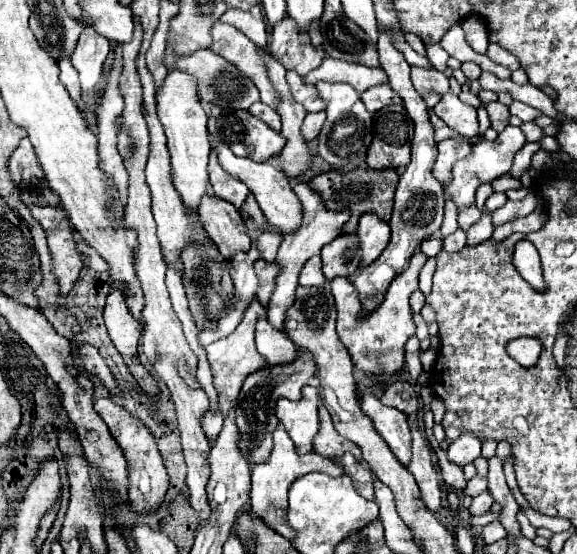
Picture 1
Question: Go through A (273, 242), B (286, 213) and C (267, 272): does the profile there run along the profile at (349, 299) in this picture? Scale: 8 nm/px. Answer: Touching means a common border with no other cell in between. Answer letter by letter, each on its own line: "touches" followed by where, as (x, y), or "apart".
A: apart
B: apart
C: apart

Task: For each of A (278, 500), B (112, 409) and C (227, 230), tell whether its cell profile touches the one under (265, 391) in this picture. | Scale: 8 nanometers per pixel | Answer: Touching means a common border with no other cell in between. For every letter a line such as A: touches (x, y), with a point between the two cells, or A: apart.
A: touches (271, 448)
B: apart
C: apart

